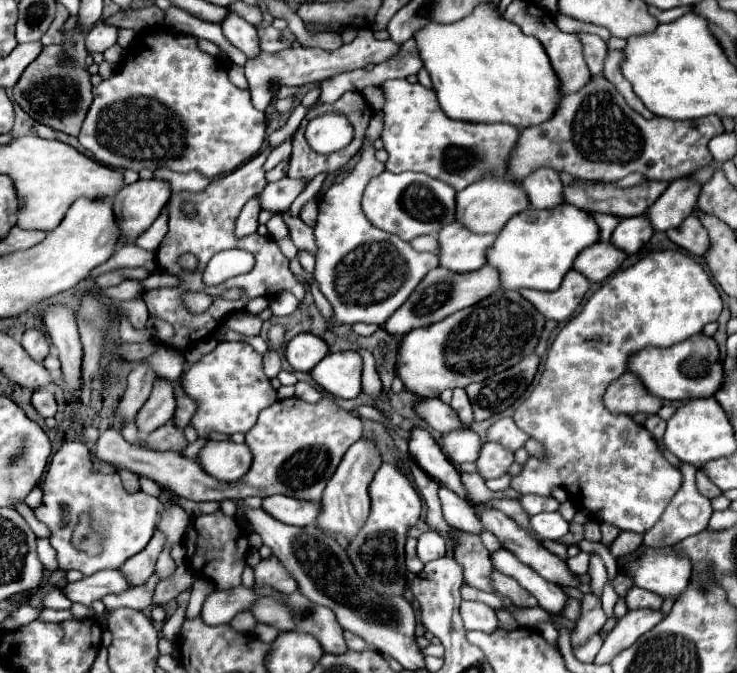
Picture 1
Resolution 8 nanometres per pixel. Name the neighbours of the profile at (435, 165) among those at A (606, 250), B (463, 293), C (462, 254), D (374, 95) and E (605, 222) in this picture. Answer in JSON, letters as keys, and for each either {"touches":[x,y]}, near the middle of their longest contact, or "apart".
{"A":"apart","B":"apart","C":"apart","D":{"touches":[384,97]},"E":"apart"}

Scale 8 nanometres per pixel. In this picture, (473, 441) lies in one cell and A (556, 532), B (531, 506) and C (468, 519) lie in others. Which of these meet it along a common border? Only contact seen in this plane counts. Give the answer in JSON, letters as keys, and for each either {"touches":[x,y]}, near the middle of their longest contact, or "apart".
{"A":"apart","B":"apart","C":"apart"}

